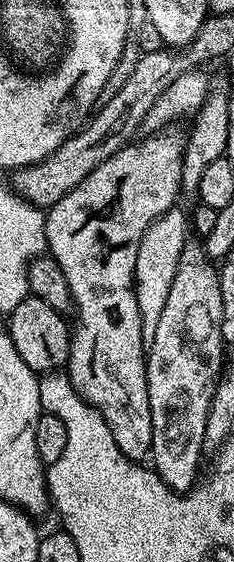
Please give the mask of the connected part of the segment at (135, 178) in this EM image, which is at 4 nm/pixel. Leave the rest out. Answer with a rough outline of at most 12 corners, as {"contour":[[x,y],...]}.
{"contour":[[162,130],[45,212],[77,321],[69,381],[126,458],[150,459],[135,266],[178,203]]}

